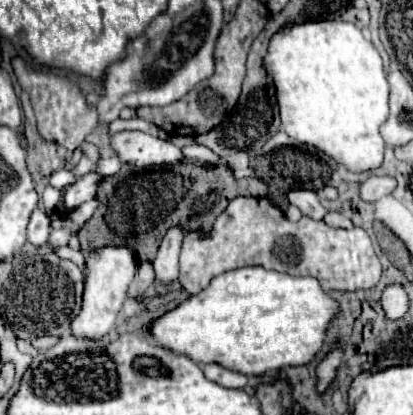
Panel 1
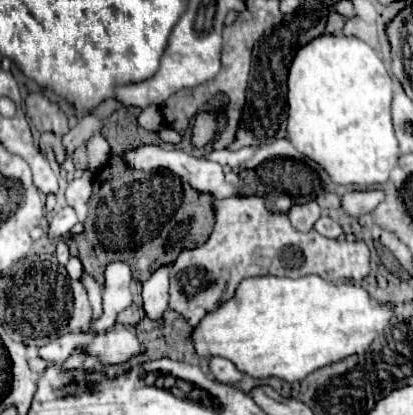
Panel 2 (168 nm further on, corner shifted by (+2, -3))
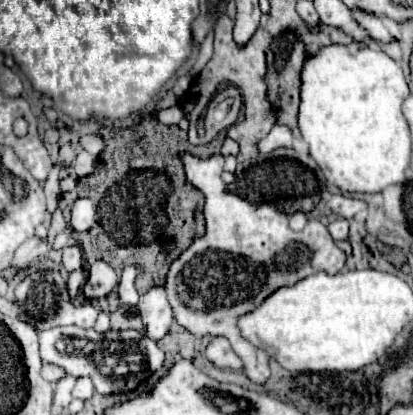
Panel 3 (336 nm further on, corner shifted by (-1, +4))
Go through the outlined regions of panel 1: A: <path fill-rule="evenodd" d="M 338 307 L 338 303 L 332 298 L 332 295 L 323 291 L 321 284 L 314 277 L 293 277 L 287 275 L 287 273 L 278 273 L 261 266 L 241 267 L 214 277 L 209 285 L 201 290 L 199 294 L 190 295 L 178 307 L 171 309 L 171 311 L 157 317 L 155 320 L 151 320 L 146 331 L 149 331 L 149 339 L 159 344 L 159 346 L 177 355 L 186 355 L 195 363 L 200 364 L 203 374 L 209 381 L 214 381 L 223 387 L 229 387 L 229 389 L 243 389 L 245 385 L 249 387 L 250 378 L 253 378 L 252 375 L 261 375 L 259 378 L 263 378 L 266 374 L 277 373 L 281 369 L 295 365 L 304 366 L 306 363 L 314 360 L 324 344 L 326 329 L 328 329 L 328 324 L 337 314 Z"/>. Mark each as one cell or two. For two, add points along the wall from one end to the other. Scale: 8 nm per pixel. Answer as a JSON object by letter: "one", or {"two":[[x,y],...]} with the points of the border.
{"A":{"two":[[201,365],[214,362],[236,372],[241,372],[249,378]]}}

